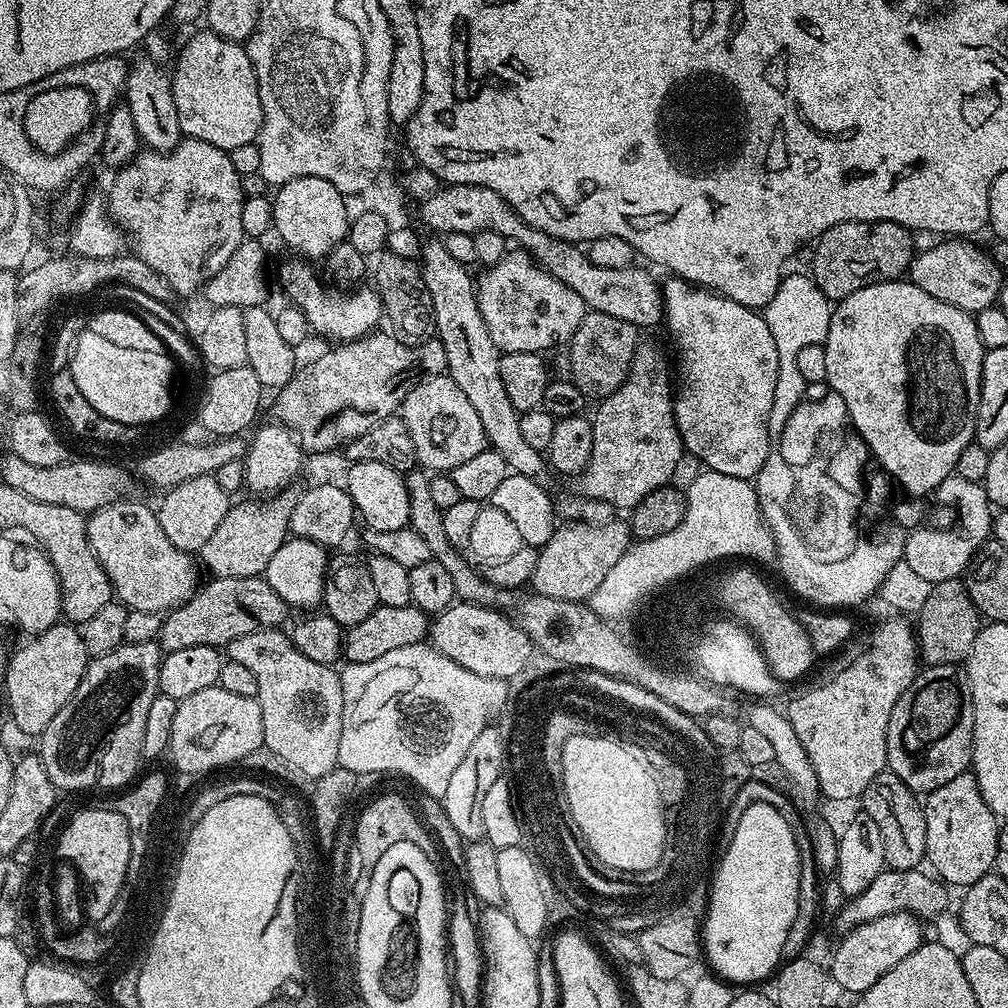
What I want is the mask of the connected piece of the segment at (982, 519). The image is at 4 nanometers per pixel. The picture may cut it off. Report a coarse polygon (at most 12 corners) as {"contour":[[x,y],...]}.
{"contour":[[952,473],[932,493],[956,527],[907,533],[902,560],[931,585],[959,579],[991,537],[981,483]]}

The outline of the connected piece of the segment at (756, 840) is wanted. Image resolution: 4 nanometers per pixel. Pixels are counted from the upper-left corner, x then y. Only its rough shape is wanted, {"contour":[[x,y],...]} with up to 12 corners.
{"contour":[[738,818],[702,920],[711,971],[736,986],[782,963],[800,897],[790,826]]}

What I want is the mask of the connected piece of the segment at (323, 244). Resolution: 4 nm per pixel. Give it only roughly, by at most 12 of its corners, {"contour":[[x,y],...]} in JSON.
{"contour":[[326,178],[271,197],[272,228],[316,262],[348,239],[349,201]]}

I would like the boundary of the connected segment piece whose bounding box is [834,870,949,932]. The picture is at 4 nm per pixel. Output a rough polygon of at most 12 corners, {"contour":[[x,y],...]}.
{"contour":[[924,870],[880,872],[845,901],[845,932],[886,914],[938,915],[949,889]]}

